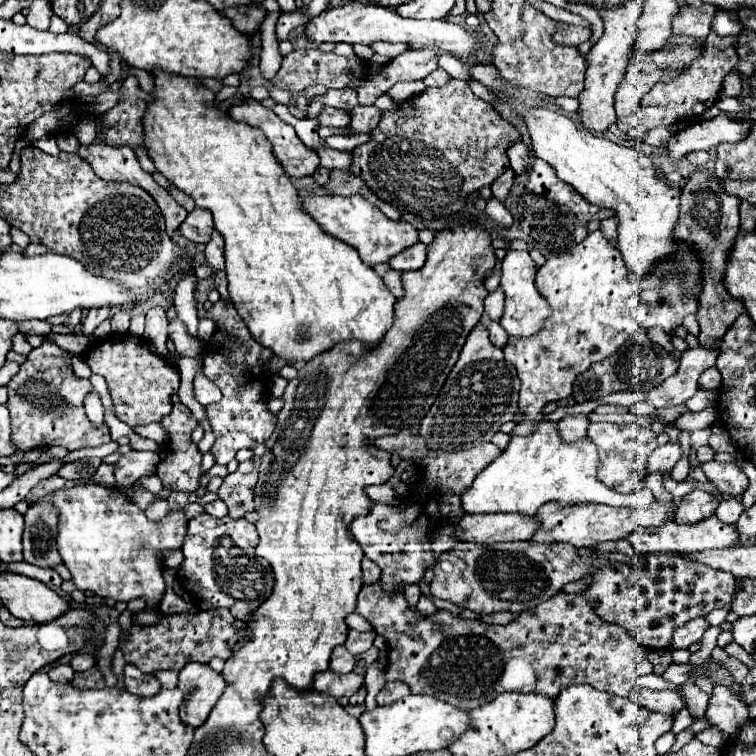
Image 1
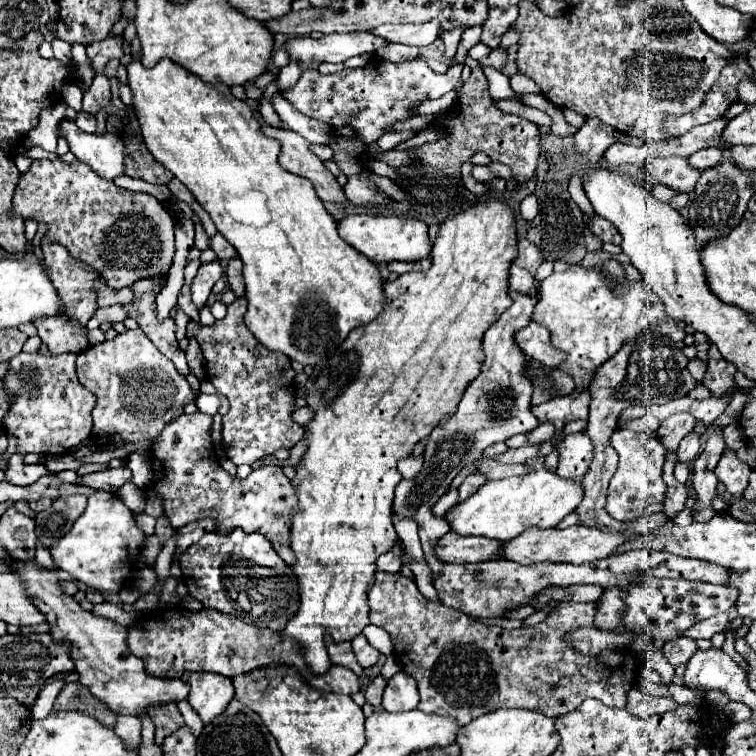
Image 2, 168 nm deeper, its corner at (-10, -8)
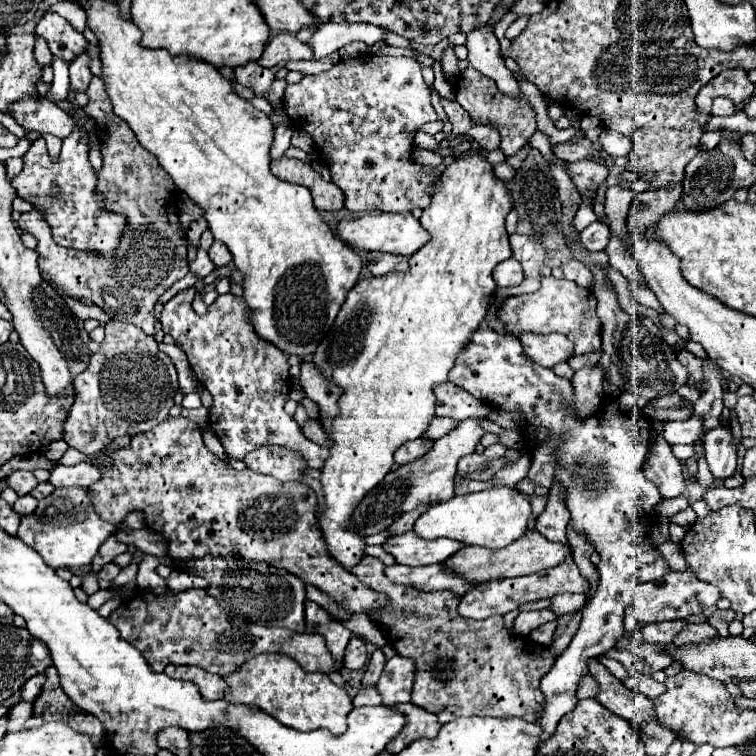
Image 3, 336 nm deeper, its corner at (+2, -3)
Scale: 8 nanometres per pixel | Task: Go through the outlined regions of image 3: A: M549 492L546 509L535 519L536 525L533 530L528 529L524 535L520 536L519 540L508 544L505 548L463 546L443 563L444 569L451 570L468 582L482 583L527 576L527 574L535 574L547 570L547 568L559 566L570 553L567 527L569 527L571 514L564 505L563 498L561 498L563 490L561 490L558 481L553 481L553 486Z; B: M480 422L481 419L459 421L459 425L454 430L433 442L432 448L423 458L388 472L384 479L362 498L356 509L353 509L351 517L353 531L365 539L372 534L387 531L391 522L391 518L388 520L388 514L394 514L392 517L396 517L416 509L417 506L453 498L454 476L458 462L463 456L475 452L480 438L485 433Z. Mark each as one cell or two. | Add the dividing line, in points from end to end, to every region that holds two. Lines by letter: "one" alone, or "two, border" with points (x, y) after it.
A: two, border (533, 530), (535, 529), (547, 539), (562, 543), (568, 547)
B: one

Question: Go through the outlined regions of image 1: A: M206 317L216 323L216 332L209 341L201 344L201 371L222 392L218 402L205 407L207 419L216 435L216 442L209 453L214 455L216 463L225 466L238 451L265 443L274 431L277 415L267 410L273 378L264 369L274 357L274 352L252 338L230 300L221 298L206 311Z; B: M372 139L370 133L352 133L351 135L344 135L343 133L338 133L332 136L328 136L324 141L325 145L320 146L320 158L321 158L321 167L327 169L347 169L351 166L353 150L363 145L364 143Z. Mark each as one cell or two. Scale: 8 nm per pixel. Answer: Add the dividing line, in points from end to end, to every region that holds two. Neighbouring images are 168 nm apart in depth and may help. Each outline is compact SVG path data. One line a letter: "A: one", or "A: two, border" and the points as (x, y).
A: one
B: two, border (326, 144), (339, 150), (352, 151)

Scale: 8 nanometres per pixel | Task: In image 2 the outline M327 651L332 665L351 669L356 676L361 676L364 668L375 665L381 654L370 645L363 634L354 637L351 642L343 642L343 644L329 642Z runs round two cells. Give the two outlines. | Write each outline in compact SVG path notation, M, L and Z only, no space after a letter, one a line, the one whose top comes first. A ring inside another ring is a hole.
M363 634L354 637L351 644L356 660L362 665L362 668L370 668L377 663L381 653L370 645Z
M343 642L343 644L327 644L328 656L332 662L332 665L338 665L351 669L356 676L361 676L364 672L362 665L358 663L353 653L351 642Z

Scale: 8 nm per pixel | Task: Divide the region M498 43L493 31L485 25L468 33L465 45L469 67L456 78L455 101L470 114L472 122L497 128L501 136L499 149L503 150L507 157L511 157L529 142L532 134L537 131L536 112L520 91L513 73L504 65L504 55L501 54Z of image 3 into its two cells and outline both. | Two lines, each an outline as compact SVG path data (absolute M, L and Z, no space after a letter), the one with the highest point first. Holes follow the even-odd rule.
M485 25L469 32L465 44L469 66L494 80L500 92L508 96L521 97L523 94L518 87L517 79L504 65L504 55L501 54L498 43L493 31Z
M469 66L465 72L461 72L456 78L454 86L455 101L470 114L472 122L488 124L498 129L501 136L499 149L503 150L507 157L516 154L537 131L536 112L530 102L523 95L513 97L500 92L494 80L487 78L481 72L477 72L474 67Z

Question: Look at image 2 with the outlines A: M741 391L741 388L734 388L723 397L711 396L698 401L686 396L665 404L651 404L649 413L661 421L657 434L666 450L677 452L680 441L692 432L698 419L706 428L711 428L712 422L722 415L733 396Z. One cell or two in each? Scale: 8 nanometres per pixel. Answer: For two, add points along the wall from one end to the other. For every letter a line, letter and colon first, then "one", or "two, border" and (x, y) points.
A: two, border (695, 420), (688, 411), (678, 411), (667, 416), (661, 422)

